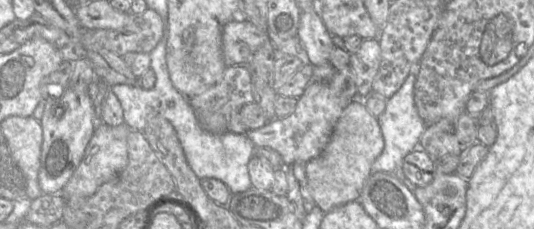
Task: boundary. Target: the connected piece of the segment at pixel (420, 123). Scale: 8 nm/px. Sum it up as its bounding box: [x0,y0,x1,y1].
[371,65,427,174]

